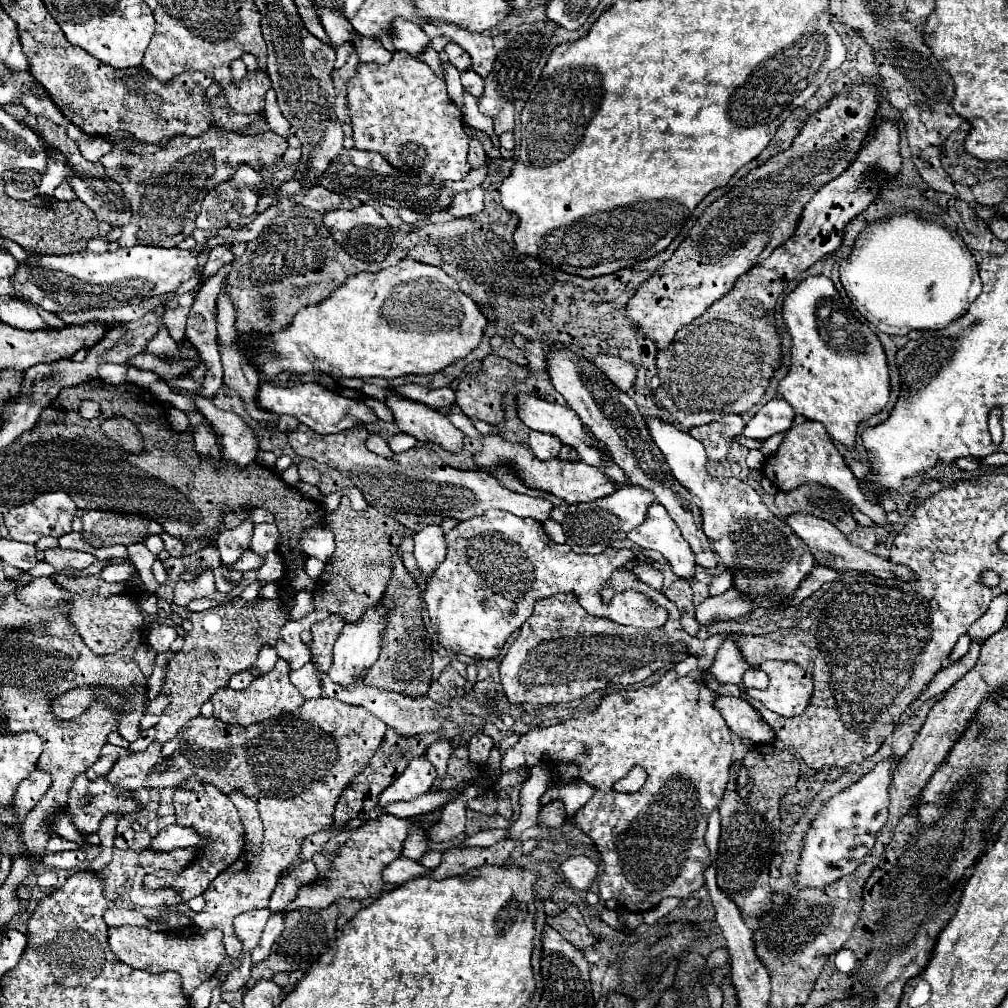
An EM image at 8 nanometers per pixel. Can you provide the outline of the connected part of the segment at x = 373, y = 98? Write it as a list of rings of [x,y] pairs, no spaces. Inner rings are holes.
[[[395,51],[387,65],[357,67],[357,73],[349,81],[349,109],[355,131],[355,147],[361,151],[375,151],[403,173],[427,173],[435,181],[459,181],[469,173],[467,151],[469,137],[461,125],[461,111],[447,95],[447,83],[421,59],[407,51]]]

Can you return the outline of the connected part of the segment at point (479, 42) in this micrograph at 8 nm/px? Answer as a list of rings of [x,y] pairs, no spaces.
[[[433,23],[437,25],[437,29],[449,37],[453,43],[457,43],[459,47],[463,47],[473,65],[471,69],[475,73],[479,73],[481,77],[487,77],[491,73],[493,61],[497,57],[497,49],[493,45],[493,37],[485,35],[485,33],[473,33],[473,31],[465,31],[463,27],[453,27],[451,23]]]

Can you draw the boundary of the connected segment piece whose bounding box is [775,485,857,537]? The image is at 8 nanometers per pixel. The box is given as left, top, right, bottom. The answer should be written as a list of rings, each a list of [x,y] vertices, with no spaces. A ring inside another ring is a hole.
[[[801,485],[795,491],[777,491],[775,505],[781,515],[791,515],[797,511],[811,511],[827,521],[831,521],[845,537],[849,537],[857,523],[851,517],[849,503],[845,497],[835,493],[833,489],[825,489],[821,485]]]

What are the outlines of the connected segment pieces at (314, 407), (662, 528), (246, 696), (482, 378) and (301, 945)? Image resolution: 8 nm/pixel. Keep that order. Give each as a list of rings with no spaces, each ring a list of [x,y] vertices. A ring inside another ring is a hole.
[[[263,381],[261,389],[259,389],[259,405],[263,409],[275,411],[279,415],[293,415],[303,425],[307,425],[309,429],[323,433],[323,435],[325,433],[341,433],[345,429],[351,429],[353,425],[369,425],[369,423],[379,421],[375,411],[371,407],[367,407],[361,399],[343,397],[319,383],[299,383],[289,389],[289,387],[277,387],[269,381]]]
[[[653,503],[649,507],[645,525],[635,527],[627,535],[635,545],[643,549],[655,549],[659,551],[675,571],[677,577],[693,577],[695,575],[695,557],[683,539],[679,527],[675,521],[667,515],[665,507],[661,503]]]
[[[279,659],[269,673],[253,679],[253,683],[247,689],[241,689],[241,691],[235,691],[229,687],[217,689],[209,699],[215,707],[215,717],[225,723],[239,723],[247,727],[251,723],[261,723],[265,719],[273,719],[277,715],[297,711],[297,707],[305,703],[305,697],[297,691],[297,687],[293,687],[289,675],[291,675],[289,663],[285,659]]]
[[[487,355],[483,359],[483,371],[477,373],[477,375],[469,375],[469,377],[463,377],[455,395],[457,395],[457,405],[461,407],[461,411],[471,417],[471,419],[479,419],[479,421],[485,421],[485,423],[491,423],[491,425],[497,425],[497,423],[505,423],[505,407],[503,407],[503,397],[505,397],[505,389],[513,387],[515,383],[519,381],[525,381],[529,377],[529,369],[527,367],[521,367],[517,363],[511,363],[503,357],[497,357],[497,355]]]
[[[333,903],[327,909],[295,909],[285,915],[285,929],[281,937],[275,941],[271,949],[271,957],[263,963],[257,963],[251,967],[251,981],[247,987],[261,979],[273,979],[275,973],[291,973],[291,971],[307,971],[331,945],[337,931],[337,917],[339,907]]]

